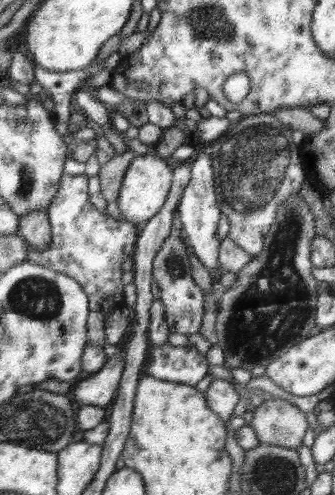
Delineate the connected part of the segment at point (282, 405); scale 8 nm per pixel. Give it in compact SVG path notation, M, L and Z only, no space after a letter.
M258 399L250 427L255 430L260 443L299 449L307 433L308 422L297 406L283 399Z

